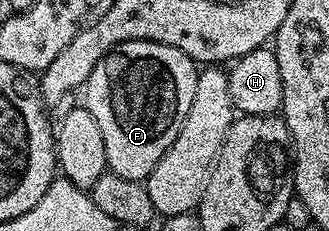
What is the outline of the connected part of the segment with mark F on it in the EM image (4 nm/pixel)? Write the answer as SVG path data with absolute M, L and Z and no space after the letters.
M143 40L119 44L95 64L83 87L83 106L91 112L91 116L95 116L95 124L99 124L99 132L103 132L105 164L112 173L127 176L127 180L136 182L144 182L149 177L163 152L167 152L175 136L179 136L183 120L187 120L191 100L195 100L198 73L193 59L179 52L179 48Z

